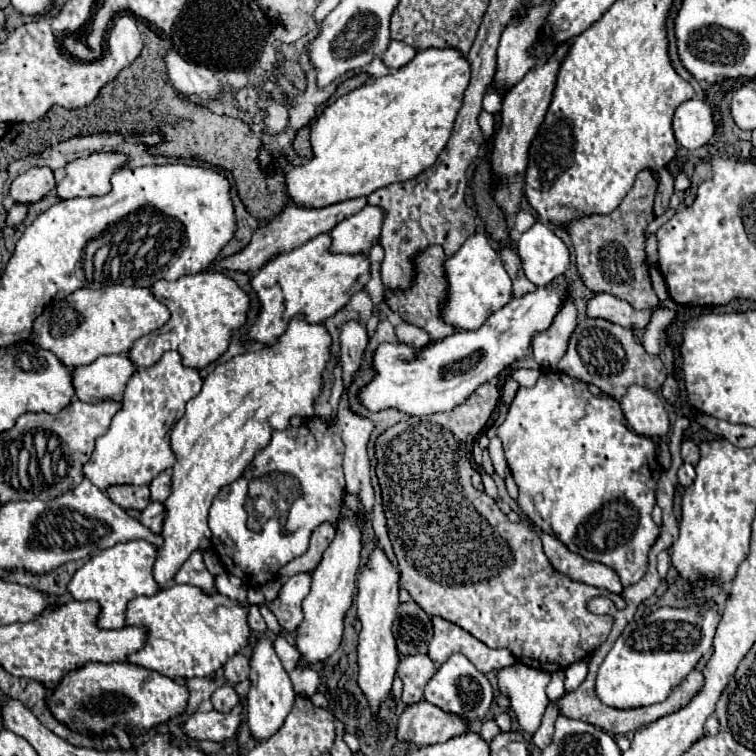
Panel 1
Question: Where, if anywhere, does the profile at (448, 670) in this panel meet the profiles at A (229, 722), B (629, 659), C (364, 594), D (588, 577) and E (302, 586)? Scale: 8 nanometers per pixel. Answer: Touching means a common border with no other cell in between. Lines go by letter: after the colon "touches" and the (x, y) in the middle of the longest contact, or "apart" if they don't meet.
A: apart
B: apart
C: apart
D: apart
E: apart

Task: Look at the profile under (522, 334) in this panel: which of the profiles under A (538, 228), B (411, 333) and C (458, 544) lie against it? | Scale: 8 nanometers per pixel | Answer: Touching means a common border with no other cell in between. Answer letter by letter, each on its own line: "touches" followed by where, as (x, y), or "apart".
A: touches (550, 281)
B: touches (413, 345)
C: touches (451, 409)

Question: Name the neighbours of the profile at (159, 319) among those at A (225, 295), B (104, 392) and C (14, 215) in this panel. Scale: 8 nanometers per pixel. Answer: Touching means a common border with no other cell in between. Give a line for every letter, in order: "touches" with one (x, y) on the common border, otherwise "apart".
A: touches (153, 329)
B: touches (98, 357)
C: apart

